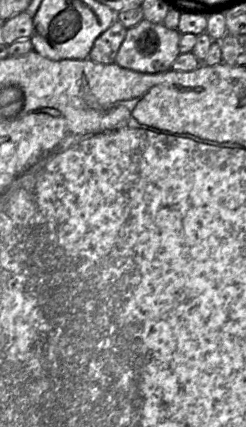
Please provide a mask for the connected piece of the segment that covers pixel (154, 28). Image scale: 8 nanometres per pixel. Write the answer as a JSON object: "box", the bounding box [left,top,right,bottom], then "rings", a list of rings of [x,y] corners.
{"box":[115,19,180,74],"rings":[[[143,19],[137,25],[128,28],[115,63],[122,68],[141,73],[155,74],[172,69],[172,64],[180,54],[179,40],[180,32],[176,29],[169,29],[163,23],[153,23]]]}

